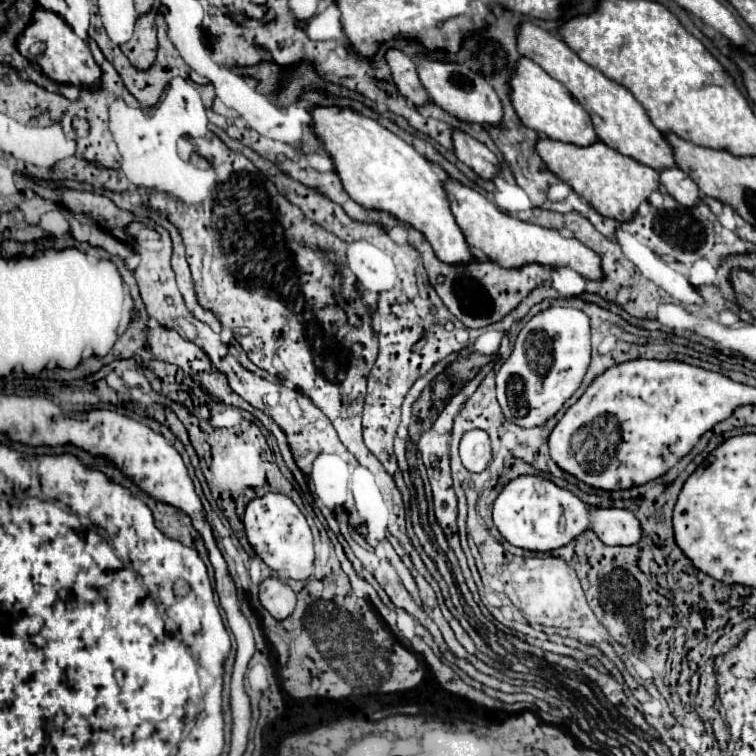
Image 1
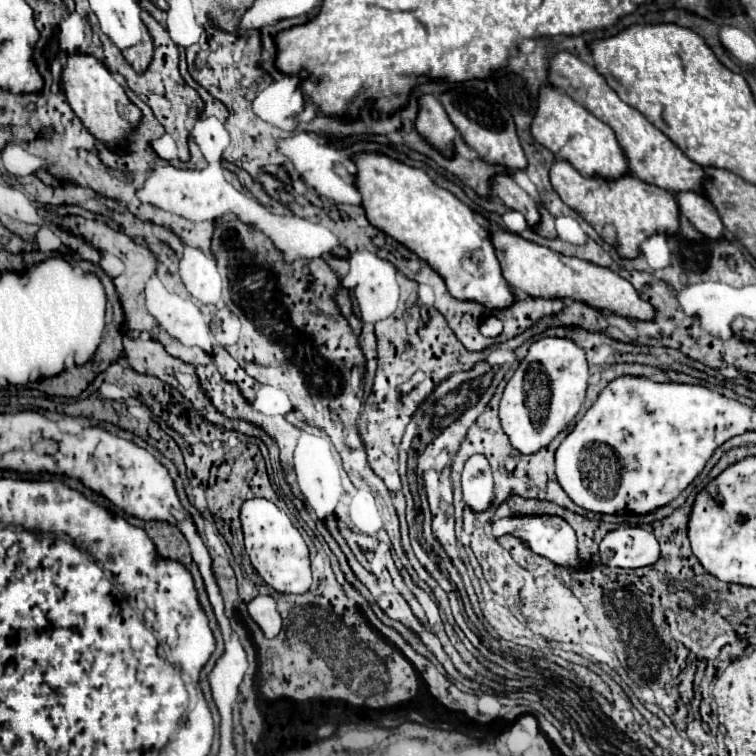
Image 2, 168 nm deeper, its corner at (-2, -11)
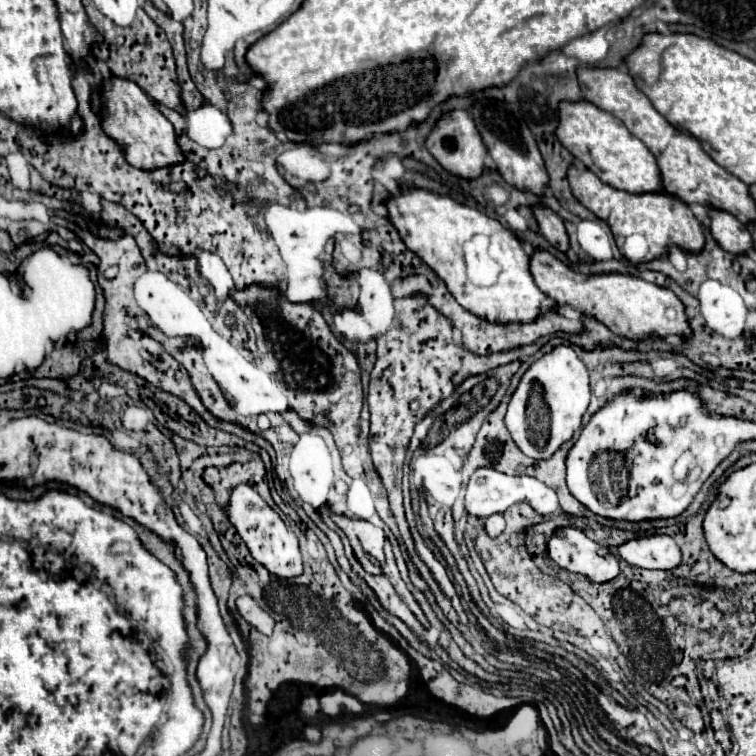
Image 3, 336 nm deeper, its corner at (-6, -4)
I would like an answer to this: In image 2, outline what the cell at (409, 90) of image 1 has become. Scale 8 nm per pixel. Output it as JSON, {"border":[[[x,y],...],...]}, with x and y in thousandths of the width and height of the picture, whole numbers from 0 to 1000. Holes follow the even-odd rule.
{"border":[[[561,124],[553,130],[550,172],[587,206],[598,204],[598,190],[606,180],[606,172],[598,167],[590,146],[571,124]]]}

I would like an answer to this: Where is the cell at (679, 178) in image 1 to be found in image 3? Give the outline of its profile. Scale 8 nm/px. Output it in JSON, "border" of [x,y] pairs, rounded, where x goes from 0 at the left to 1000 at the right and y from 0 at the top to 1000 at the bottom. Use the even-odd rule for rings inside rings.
{"border":[[[934,276],[934,287],[939,292],[939,306],[944,316],[958,332],[971,337],[987,337],[997,327],[995,308],[971,284],[947,276]]]}

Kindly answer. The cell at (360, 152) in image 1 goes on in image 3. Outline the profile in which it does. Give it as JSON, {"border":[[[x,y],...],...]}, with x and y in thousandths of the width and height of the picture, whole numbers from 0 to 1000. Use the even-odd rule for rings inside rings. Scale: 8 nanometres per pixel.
{"border":[[[534,250],[511,266],[511,276],[537,327],[590,374],[616,411],[648,427],[704,427],[717,414],[722,390],[706,374],[701,337],[661,292],[563,250]]]}

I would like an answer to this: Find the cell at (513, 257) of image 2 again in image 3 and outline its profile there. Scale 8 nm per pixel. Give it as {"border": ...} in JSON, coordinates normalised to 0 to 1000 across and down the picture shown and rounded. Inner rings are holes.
{"border":[[[709,332],[704,337],[701,358],[706,361],[709,377],[735,401],[759,406],[775,419],[786,419],[799,427],[817,446],[849,451],[857,446],[899,443],[913,446],[915,435],[907,422],[907,406],[884,380],[873,380],[844,366],[807,361],[807,364],[767,364],[759,361],[749,348],[738,345],[725,332]]]}

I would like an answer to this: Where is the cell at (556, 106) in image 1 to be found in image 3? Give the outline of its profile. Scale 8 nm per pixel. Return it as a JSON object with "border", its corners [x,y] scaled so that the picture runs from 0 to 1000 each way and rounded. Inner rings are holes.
{"border":[[[746,134],[741,139],[741,165],[735,171],[735,181],[780,226],[788,224],[788,231],[802,245],[828,255],[881,255],[865,202],[844,181],[839,181],[820,157],[788,139],[778,134]]]}

